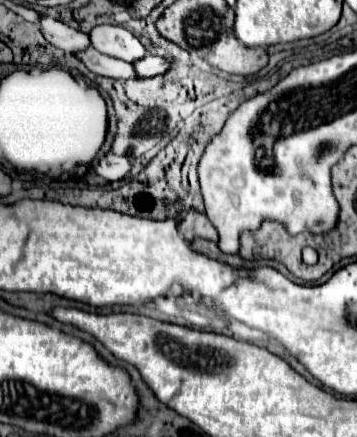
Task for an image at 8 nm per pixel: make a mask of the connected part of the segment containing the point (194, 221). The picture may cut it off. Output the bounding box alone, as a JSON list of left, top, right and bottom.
[178,211,218,243]

